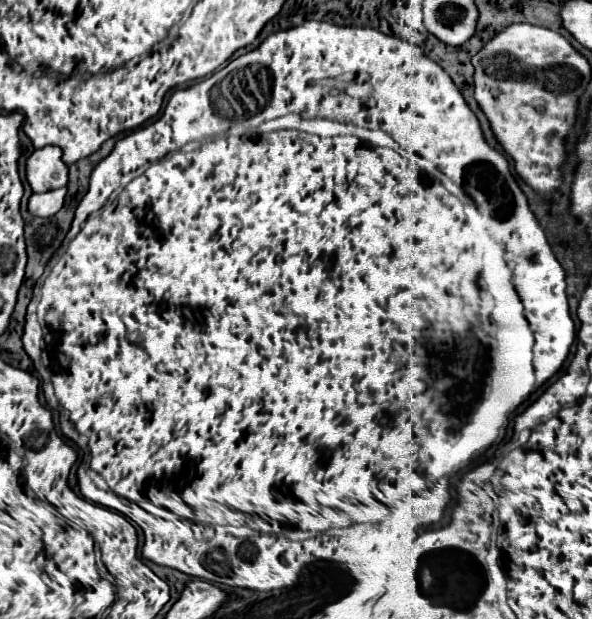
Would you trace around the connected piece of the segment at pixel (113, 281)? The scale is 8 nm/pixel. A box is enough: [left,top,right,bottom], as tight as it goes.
[22,21,574,591]

